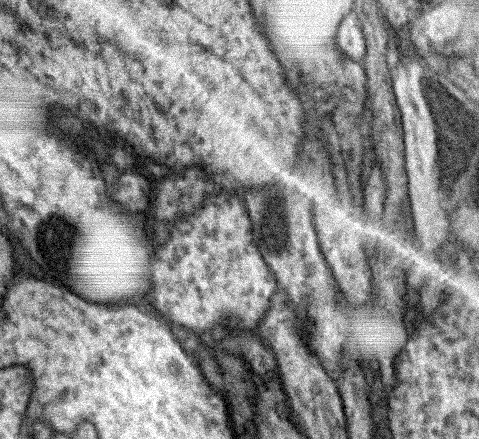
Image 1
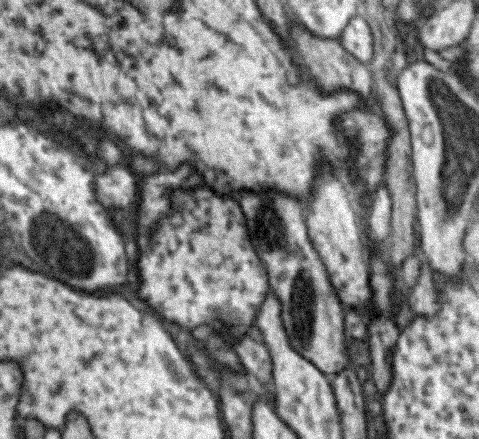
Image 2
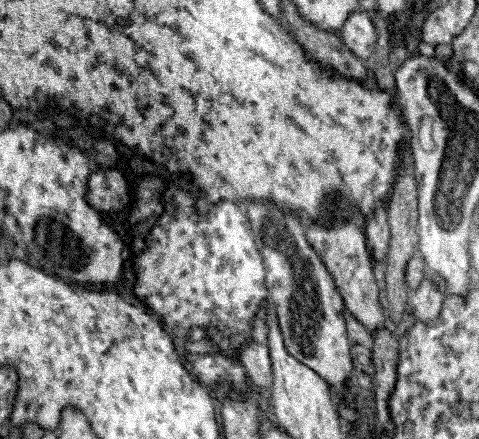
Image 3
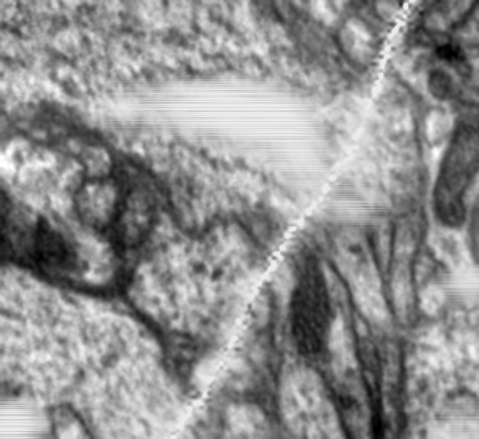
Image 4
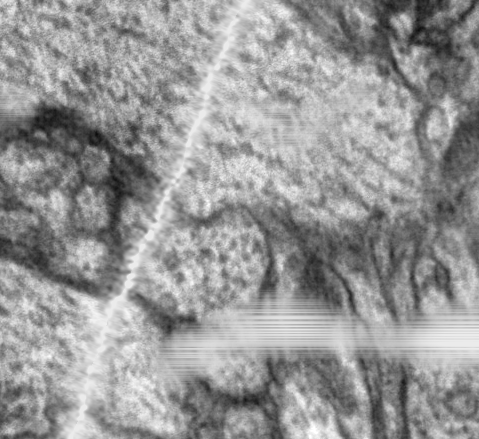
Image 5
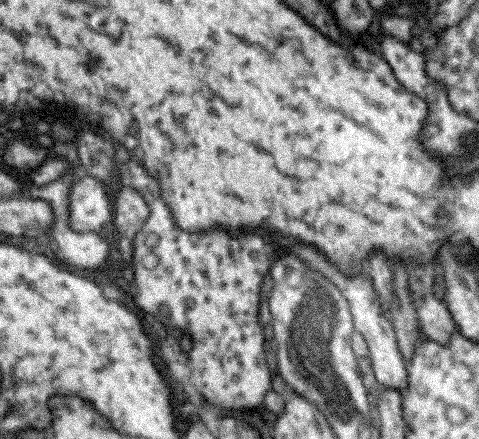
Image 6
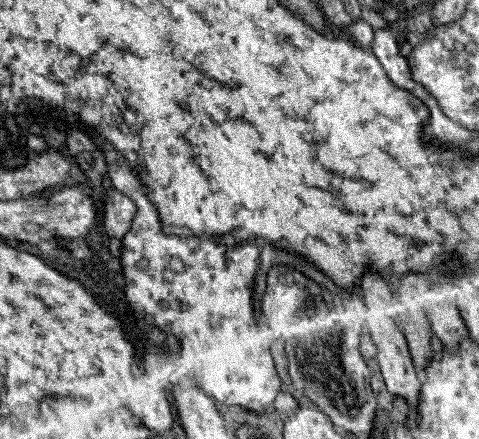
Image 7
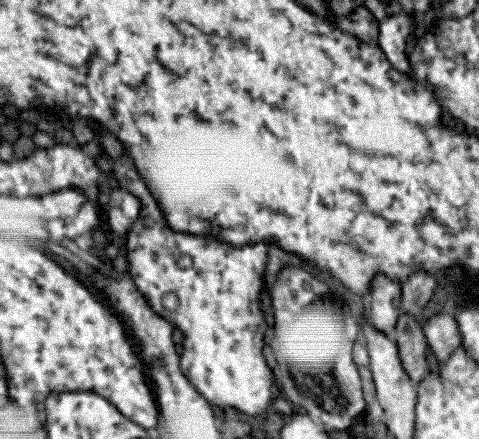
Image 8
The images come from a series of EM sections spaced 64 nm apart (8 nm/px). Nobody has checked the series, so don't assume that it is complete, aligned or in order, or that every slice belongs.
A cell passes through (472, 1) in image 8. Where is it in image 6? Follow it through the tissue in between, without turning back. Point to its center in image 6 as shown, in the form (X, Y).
(450, 13)

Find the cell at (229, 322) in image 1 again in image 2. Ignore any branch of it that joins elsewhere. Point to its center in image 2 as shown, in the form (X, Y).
(200, 270)

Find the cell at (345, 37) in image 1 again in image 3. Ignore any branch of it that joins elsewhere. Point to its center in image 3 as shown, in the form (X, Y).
(360, 35)

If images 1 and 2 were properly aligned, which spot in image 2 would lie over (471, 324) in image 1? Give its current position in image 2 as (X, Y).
(463, 319)

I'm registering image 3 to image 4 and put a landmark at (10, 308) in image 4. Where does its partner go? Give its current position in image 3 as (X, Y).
(14, 301)

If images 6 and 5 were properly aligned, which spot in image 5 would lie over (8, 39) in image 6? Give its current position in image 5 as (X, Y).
(5, 47)

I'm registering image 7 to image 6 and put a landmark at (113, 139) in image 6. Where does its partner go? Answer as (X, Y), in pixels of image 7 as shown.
(105, 142)

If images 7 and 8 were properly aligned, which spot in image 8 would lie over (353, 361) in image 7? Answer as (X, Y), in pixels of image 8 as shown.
(345, 364)

